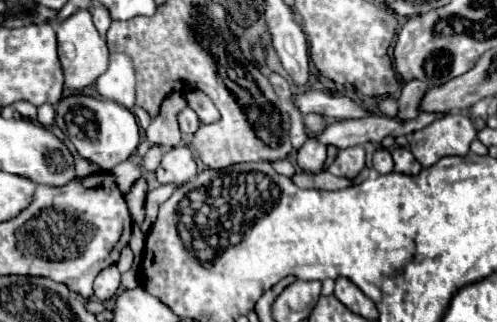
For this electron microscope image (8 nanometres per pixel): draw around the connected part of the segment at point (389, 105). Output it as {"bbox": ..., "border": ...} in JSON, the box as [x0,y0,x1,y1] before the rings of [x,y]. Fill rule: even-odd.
{"bbox":[378,97,398,117],"border":[[[384,97],[378,104],[380,112],[388,117],[395,117],[398,113],[398,104],[392,97]]]}

